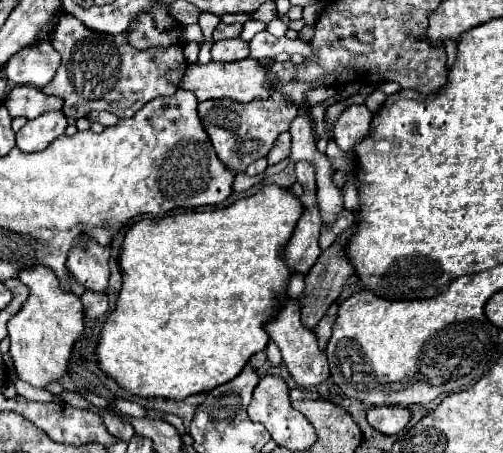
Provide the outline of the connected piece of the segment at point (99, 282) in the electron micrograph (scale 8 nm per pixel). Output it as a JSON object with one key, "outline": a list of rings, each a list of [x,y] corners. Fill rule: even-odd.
{"outline":[[[83,235],[77,239],[67,257],[67,269],[77,281],[91,291],[105,291],[109,281],[109,247],[99,245],[95,239]]]}

